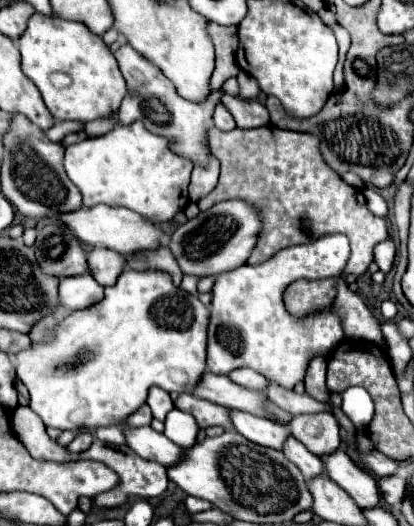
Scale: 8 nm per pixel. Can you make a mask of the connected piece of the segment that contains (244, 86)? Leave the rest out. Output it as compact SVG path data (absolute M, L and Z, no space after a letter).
M241 72L237 78L241 78L239 80L239 94L237 96L241 96L243 100L251 100L251 98L255 98L259 94L255 78L249 78L247 72Z

